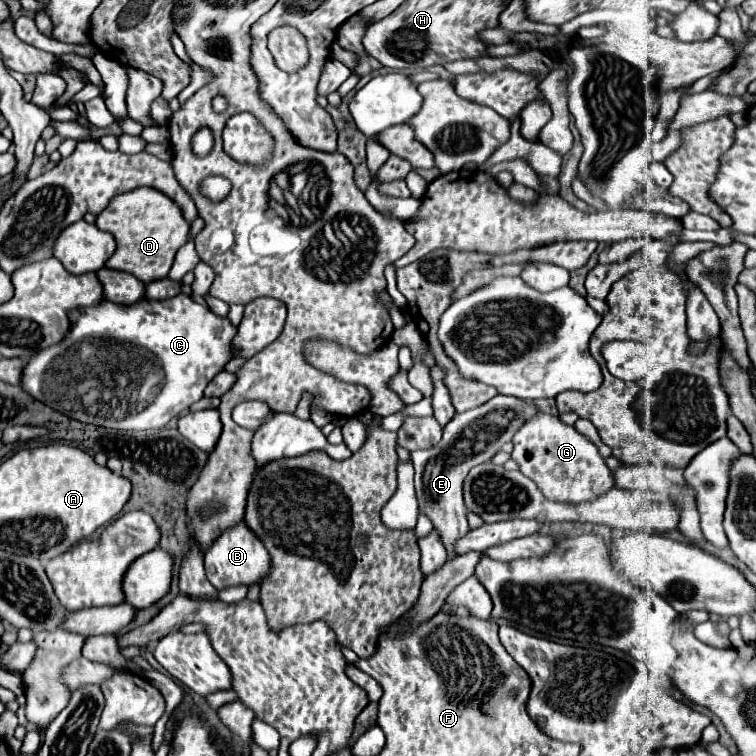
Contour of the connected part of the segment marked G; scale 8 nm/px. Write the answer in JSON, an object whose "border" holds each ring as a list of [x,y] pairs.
{"border":[[[538,411],[516,431],[512,443],[512,459],[520,465],[520,471],[552,501],[586,501],[586,497],[598,497],[598,493],[614,487],[612,471],[606,467],[596,445],[550,413]]]}

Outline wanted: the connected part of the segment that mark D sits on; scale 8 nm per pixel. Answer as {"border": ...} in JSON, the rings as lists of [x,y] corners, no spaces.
{"border":[[[146,187],[114,197],[114,201],[110,201],[110,205],[96,217],[96,227],[112,233],[118,245],[106,267],[132,273],[144,283],[168,277],[176,251],[190,235],[190,223],[184,219],[182,209],[170,197],[164,197],[162,191]]]}

